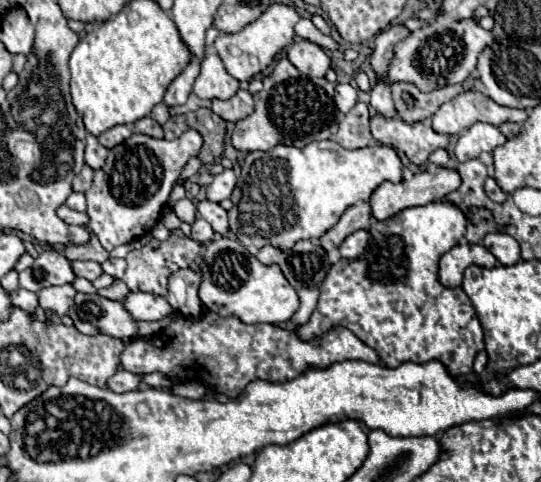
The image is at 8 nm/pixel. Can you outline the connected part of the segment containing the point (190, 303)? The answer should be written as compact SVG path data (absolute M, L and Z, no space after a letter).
M180 269L172 275L170 285L168 285L168 301L178 311L182 317L192 317L198 319L204 313L202 301L198 297L198 289L202 283L202 273L196 269Z

